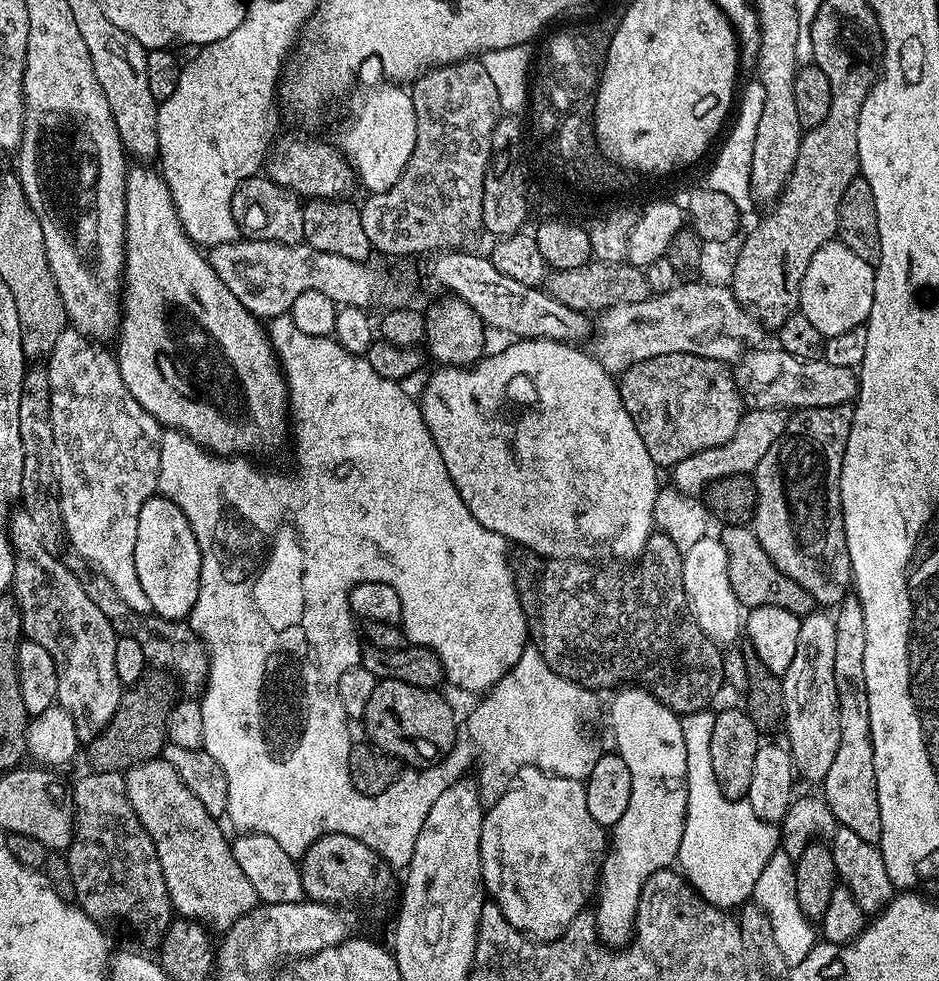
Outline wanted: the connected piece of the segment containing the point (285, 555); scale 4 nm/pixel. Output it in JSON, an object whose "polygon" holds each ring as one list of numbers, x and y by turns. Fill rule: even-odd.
{"polygon":[[282,315,269,319,266,324,268,339,272,348,280,359,280,367,284,369,284,379,288,382,288,402,294,423,291,425,291,435,296,435,296,464,293,472,263,472,256,464,251,464,251,459,239,456,217,456,209,452,198,442,194,442,186,434,175,430,168,430,160,437,160,469,156,483,159,495,174,503,186,514,190,526,194,530,194,538,198,538,198,546,202,554,200,567,200,589,198,602,194,602,194,610,190,623,182,620,167,620,161,616,150,614,143,619,137,630,124,630,124,636,132,636,138,646,142,646,142,654,146,654,146,666,143,676,138,683,133,684,138,694,166,694,166,708,172,708,179,700,197,695,196,693,206,682,204,675,208,672,208,685,204,688,204,696,199,697,202,706,202,738,204,751,222,766,222,774,226,774,228,787,227,819,236,820,240,830,252,830,259,826,258,831,274,838,286,854,293,858,303,856,308,845,313,844,321,834,333,832,346,834,366,842,370,850,374,850,389,869,407,869,408,857,412,855,412,844,418,842,420,824,426,822,426,814,430,814,430,804,442,795,442,790,449,788,455,780,461,779,468,768,468,744,464,738,457,739,456,745,448,751,442,760,437,760,419,770,404,770,393,781,392,787,380,796,363,796,351,782,348,772,348,759,353,746,353,737,347,736,350,721,348,715,342,710,338,698,338,678,346,670,357,667,360,662,362,636,358,631,357,617,352,614,352,607,348,597,354,586,362,582,384,580,388,576,397,576,394,571,394,561,386,555,392,552,388,544,392,540,400,540,400,544,409,544,416,541,423,528,432,524,432,514,439,514,441,510,448,512,449,518,461,516,468,509,462,502,460,491,454,486,450,474,446,474,446,462,442,462,442,454,438,454,438,446,430,434,420,413,420,405,404,389,405,385,399,380,382,378,370,366,364,356,351,356,334,338,326,336,311,336,294,326,291,315],[196,632,208,643,208,652,204,649,202,641,196,637]]}

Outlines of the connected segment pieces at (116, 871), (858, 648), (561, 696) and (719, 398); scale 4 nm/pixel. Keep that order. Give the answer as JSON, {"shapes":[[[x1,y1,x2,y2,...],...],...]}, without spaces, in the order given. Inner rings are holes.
{"shapes":[[[89,771,89,776,84,776,75,785,71,785,72,803,76,810,76,821,74,822,74,830,72,831,72,841,66,849,68,856,68,876,72,879,72,888,76,891,75,903,88,915,89,920,97,922,105,922,104,920,125,920,130,927,136,932,141,932,144,936,163,937,168,931,169,925,174,919,174,909,168,891,166,890,166,878,162,878,162,866,158,862,158,854,154,850,154,842,150,838,150,834,146,834,146,826,142,826,142,822,138,822,138,814,134,814,134,806,130,806,130,798,126,795,126,782,123,775,119,772,102,772]],[[850,594,838,606,835,613,836,641,834,642,834,678,840,703,840,741,838,754,834,754,834,763,830,766,830,774,822,781,822,797,833,812,833,818,842,828,854,830,866,842,876,844,882,834,882,814,878,808,878,786,874,770,874,746,870,738,870,710,868,695,864,689,864,655,866,654,866,614,862,612,862,602,856,594]],[[535,646,525,648,522,658,500,679,499,682,483,697,484,700,468,717,463,717,462,732,468,735,472,743,472,752,480,759,480,780,478,787,481,801,485,805,498,802,502,794,506,794,506,786,518,774,518,770,526,768,540,768,543,772,550,772,554,776,585,781,594,770,594,762,602,754,602,748,596,741,596,732,592,723,601,719,600,700,595,691,581,688,573,680,562,678,542,658,542,654]],[[675,352,650,358,646,362,638,362,619,377,622,402,630,418,634,418,638,434,642,434,642,442,646,442,646,450,650,450,650,458,656,465,671,466,682,462,682,458,699,457,707,448,722,446,730,442,730,438,734,438,734,430,738,430,740,419,744,417,746,411,739,386,732,388,732,392,699,392,695,388,699,380,724,380,724,376,734,376,734,372,731,367,722,370,722,362,719,360,700,362,700,356,689,352],[680,380,688,384,688,388,680,388]]]}

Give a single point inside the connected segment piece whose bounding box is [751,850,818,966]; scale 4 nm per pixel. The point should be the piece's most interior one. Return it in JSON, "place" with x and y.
{"place":[775,893]}

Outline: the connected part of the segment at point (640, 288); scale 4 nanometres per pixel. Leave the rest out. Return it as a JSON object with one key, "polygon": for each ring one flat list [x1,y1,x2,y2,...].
{"polygon":[[594,260,582,267,556,270,547,277,544,286,564,306,589,314,598,314,616,305,646,301,652,294,643,269,627,262,612,264]]}

